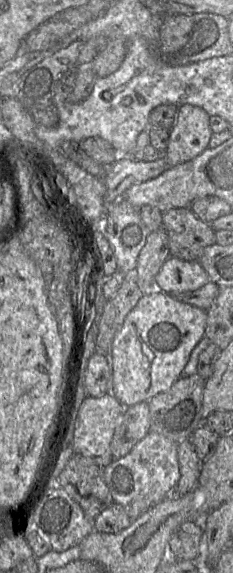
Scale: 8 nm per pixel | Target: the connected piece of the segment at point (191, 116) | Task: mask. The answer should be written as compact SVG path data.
M191 104L179 106L176 121L169 131L169 142L164 154L167 166L192 160L202 153L213 134L210 115L201 107Z

